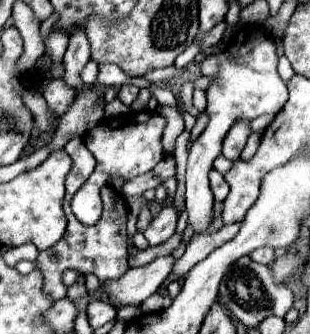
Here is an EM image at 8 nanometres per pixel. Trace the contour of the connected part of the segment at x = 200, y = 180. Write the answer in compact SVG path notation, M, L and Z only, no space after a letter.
M248 25L248 29L236 31L232 41L234 43L230 43L226 51L210 55L200 63L200 73L212 81L206 89L208 125L192 143L186 169L186 209L188 223L194 227L194 231L204 231L212 219L214 197L208 185L208 173L212 169L214 159L222 153L222 141L228 129L236 121L248 121L262 115L276 115L288 99L288 89L276 73L278 57L274 51L274 37L270 35L270 31L266 31L262 25Z

